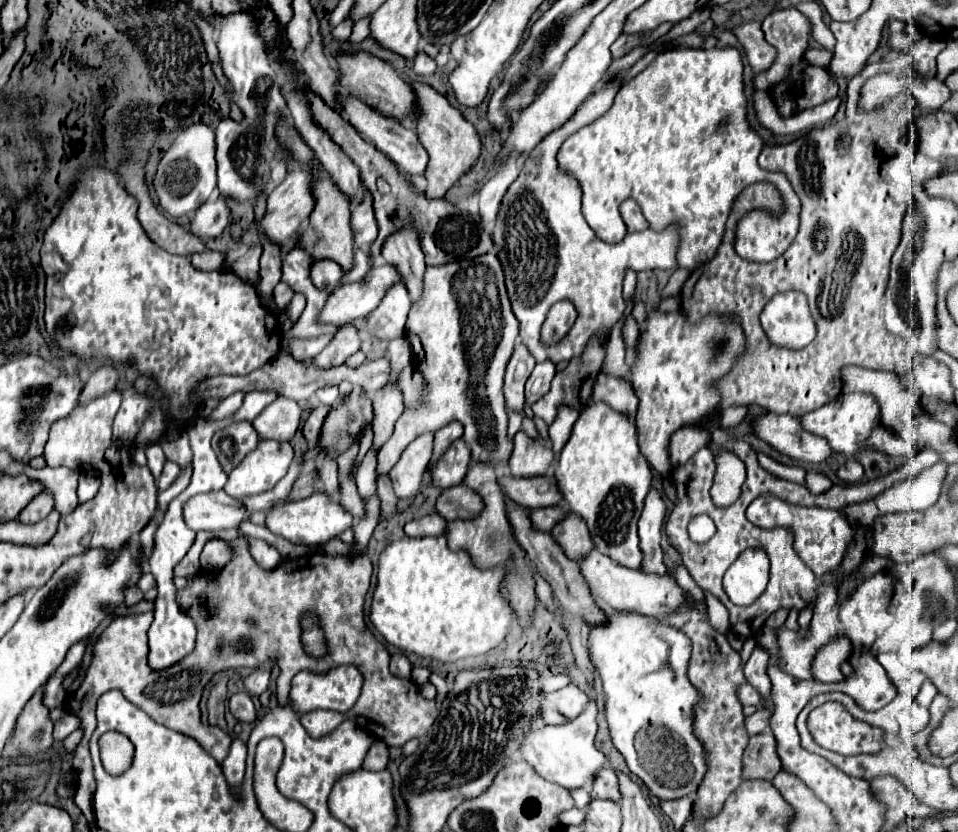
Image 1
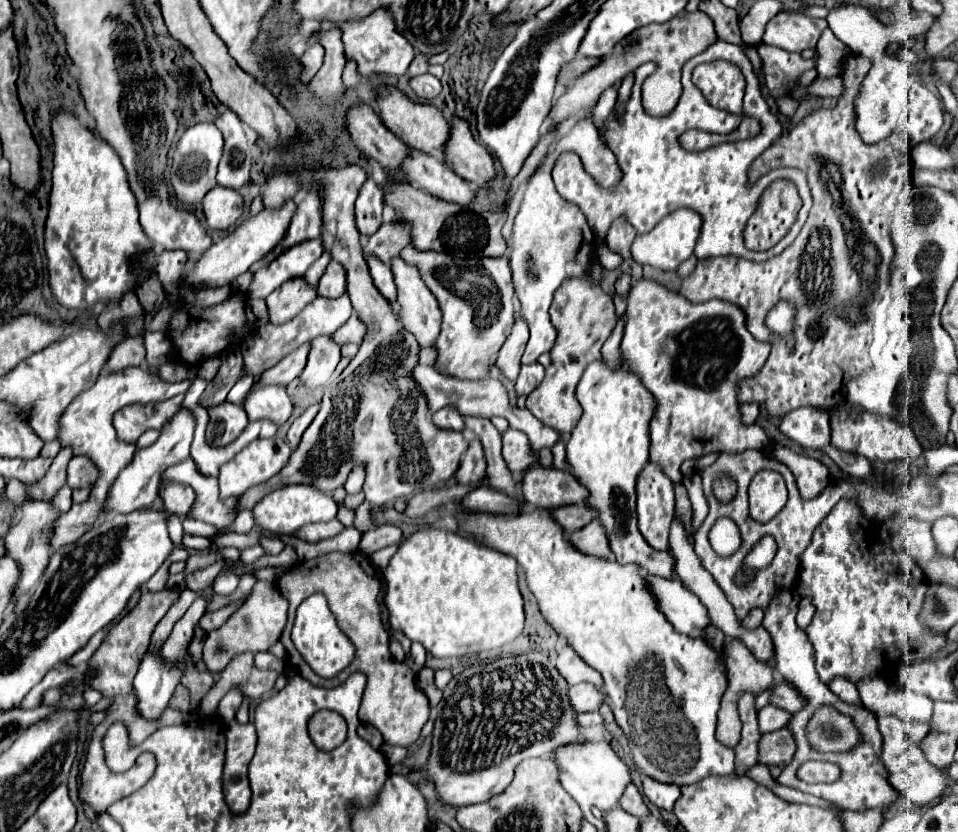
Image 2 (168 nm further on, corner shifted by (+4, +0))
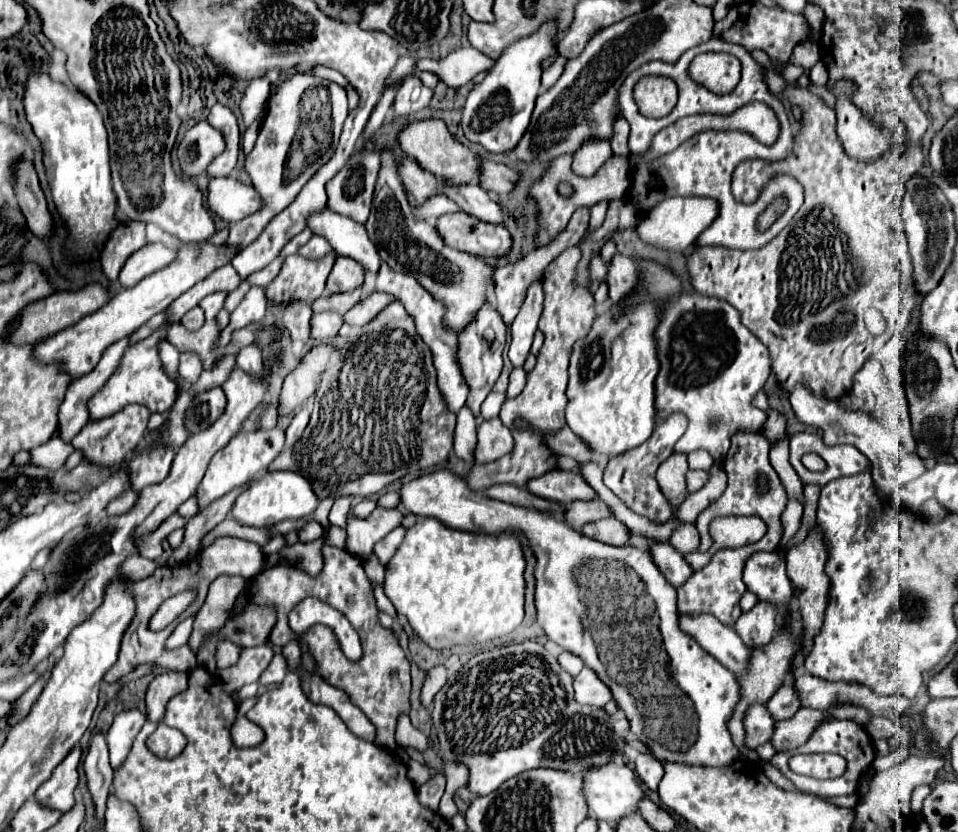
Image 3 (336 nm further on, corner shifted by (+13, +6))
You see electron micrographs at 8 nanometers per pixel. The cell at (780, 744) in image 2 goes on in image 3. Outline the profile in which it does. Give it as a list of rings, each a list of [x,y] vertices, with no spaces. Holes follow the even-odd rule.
[[[801,708],[795,716],[791,716],[789,720],[781,720],[775,722],[775,730],[771,736],[771,744],[775,748],[775,752],[787,752],[787,750],[795,750],[801,744],[807,742],[807,738],[811,736],[811,732],[817,728],[817,724],[821,720],[825,720],[829,714],[821,712],[821,710],[813,710],[813,708]]]

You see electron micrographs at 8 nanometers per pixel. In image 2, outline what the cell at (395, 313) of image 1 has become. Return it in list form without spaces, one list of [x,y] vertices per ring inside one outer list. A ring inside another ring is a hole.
[[[364,254],[364,260],[366,260],[368,268],[370,268],[370,276],[372,276],[376,288],[380,290],[380,294],[382,294],[388,302],[396,304],[396,300],[394,300],[394,298],[396,298],[396,284],[394,284],[394,280],[392,280],[390,266],[384,264],[380,258],[376,258],[376,256],[372,256],[372,254]]]

